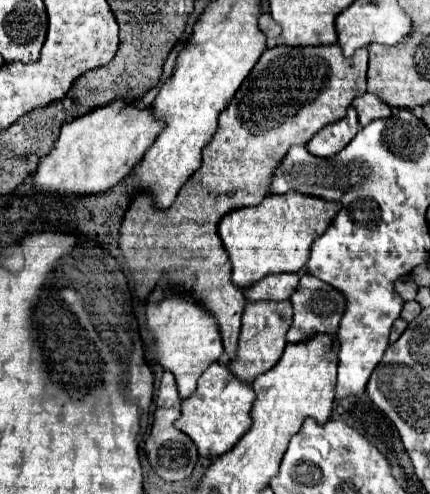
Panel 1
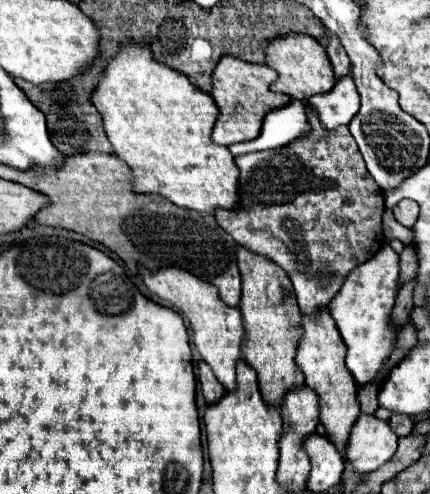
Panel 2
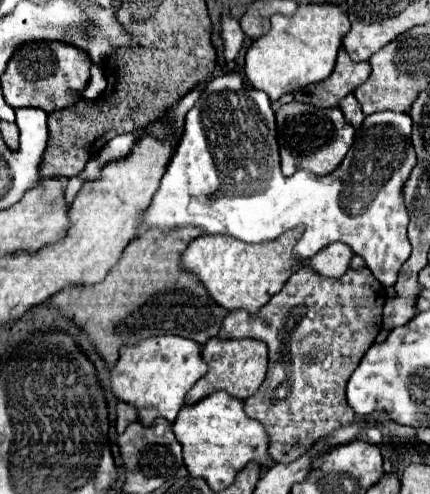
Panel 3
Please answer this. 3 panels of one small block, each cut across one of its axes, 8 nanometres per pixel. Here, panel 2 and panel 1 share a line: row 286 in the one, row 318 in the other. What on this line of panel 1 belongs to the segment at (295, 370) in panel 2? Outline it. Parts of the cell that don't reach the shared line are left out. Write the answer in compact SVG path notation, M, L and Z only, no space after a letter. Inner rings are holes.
M290 300L248 302L246 310L242 314L242 332L240 332L240 344L238 344L236 360L228 362L228 368L232 370L232 374L236 374L242 382L250 384L256 376L268 372L280 360L280 356L284 352L286 332L288 332L290 324L292 324L292 304L290 304Z

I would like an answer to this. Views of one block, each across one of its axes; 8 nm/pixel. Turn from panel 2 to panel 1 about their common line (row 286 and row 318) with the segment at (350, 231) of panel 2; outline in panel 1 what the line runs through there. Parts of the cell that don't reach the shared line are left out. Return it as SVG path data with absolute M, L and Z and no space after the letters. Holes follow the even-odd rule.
M304 274L300 278L300 290L296 290L290 300L294 306L294 322L286 334L288 342L304 342L310 336L316 336L318 332L336 334L340 318L342 318L344 308L346 308L346 302L344 302L344 296L338 290L334 290L330 284L318 280L310 274Z

